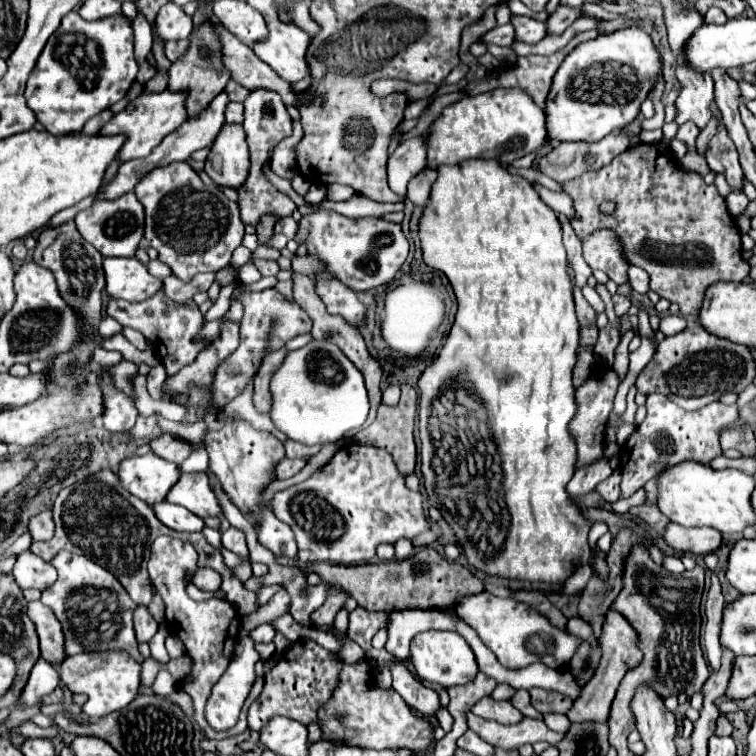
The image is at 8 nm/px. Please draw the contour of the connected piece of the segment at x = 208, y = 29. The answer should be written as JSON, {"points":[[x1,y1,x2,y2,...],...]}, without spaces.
{"points":[[204,22,196,32,192,32,190,54,184,54,178,62,174,62,170,66,170,70,168,70,168,76,170,76,168,90,170,92,184,92,188,120,196,118,202,110,206,110,206,106,224,90,226,82,230,80,230,74,224,70,220,56,222,56,222,52,220,52,218,36,214,34,214,28,208,22]]}

